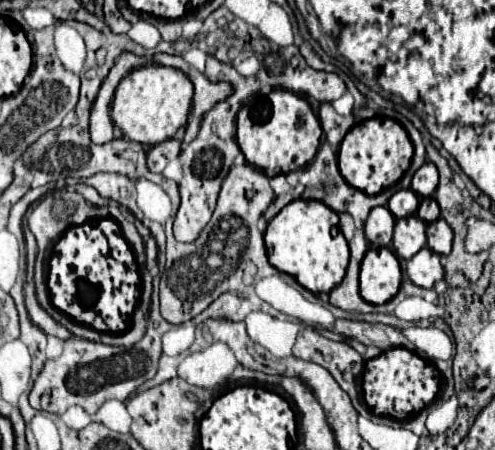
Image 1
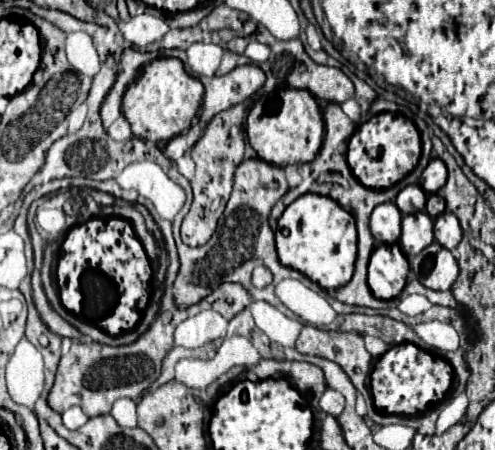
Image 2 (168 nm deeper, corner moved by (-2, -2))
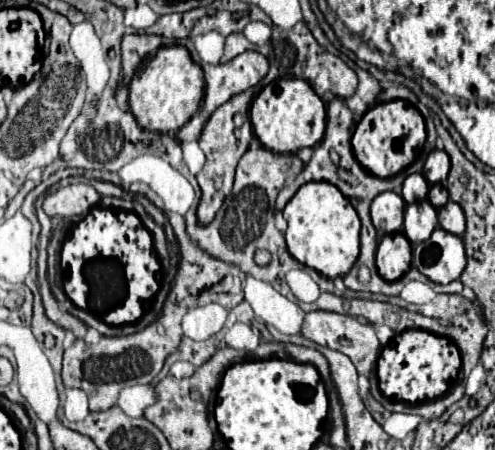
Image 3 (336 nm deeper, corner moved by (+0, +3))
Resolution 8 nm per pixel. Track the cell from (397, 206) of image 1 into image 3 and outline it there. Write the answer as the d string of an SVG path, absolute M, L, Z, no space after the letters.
M422 173L408 175L402 185L402 199L410 205L416 201L424 201L428 195L428 181L424 181Z

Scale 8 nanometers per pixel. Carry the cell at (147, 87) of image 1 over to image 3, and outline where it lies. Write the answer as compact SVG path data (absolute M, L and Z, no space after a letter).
M160 47L144 71L134 75L128 93L130 111L142 129L160 133L178 131L200 107L204 97L204 75L202 69L190 59L186 47Z

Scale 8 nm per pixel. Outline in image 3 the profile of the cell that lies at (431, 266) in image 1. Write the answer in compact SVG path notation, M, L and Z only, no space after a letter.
M436 229L432 237L420 245L412 245L412 267L434 283L452 283L466 265L462 239Z

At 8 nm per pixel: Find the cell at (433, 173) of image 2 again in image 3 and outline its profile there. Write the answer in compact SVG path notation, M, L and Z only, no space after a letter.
M432 151L424 165L424 177L430 185L442 183L450 171L450 157L444 151Z

